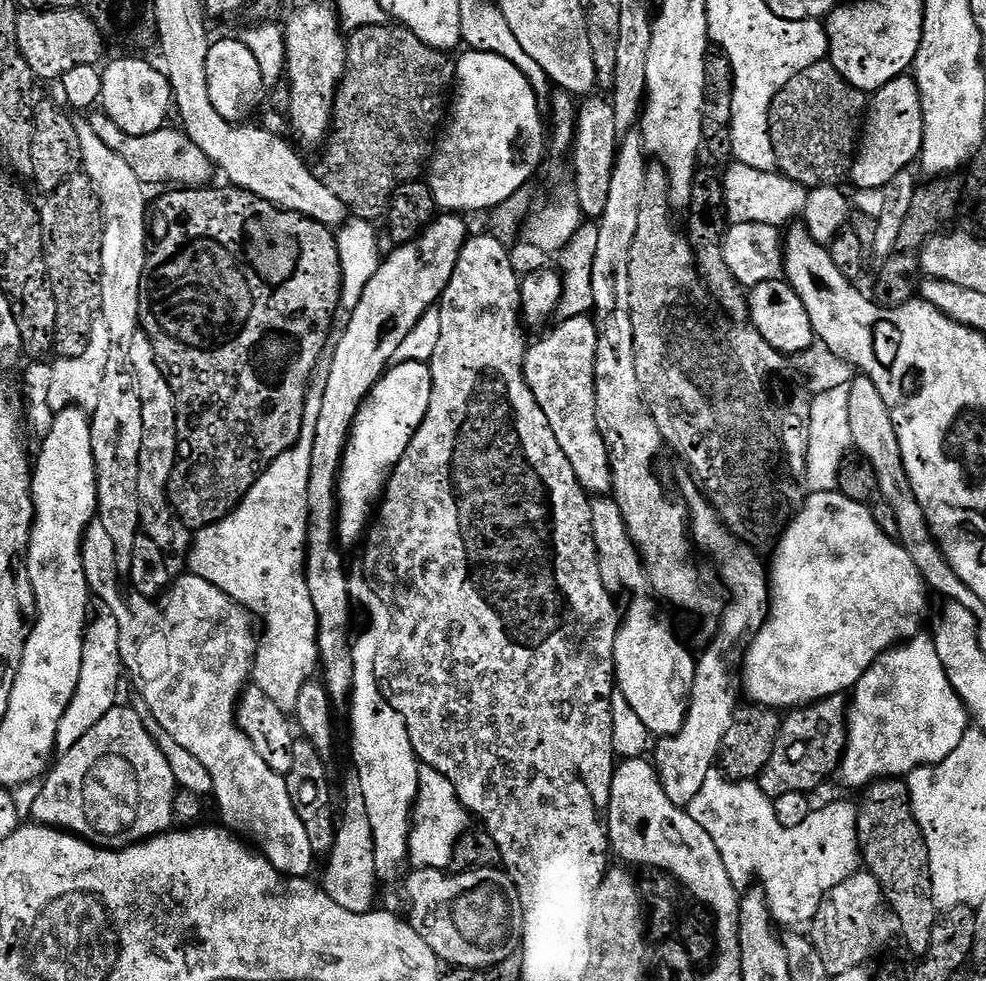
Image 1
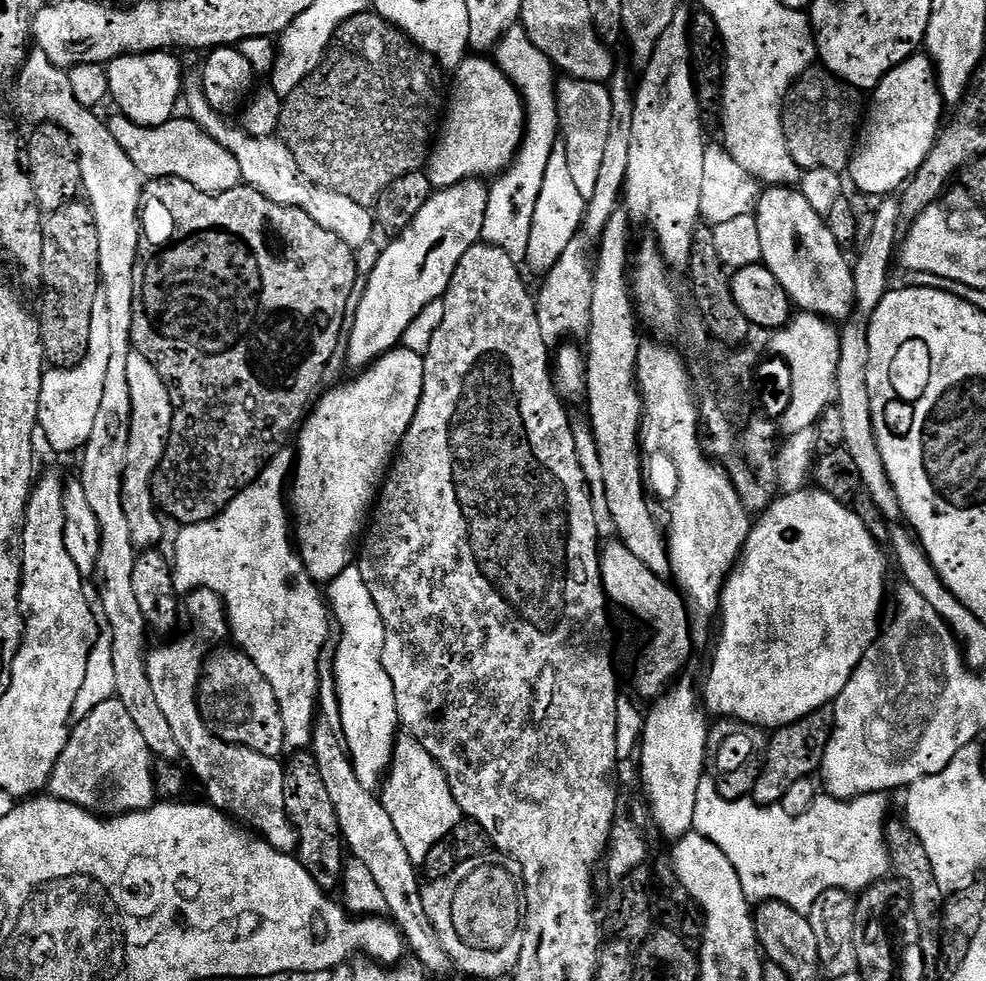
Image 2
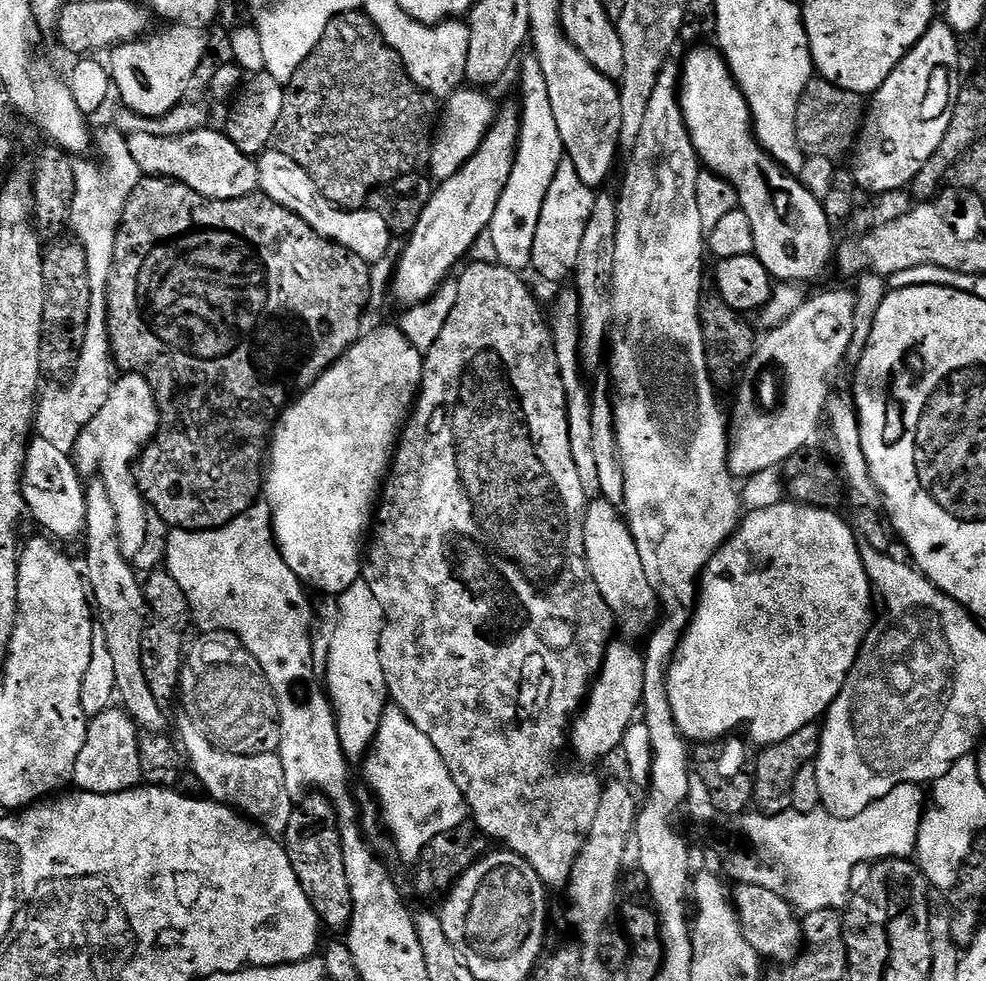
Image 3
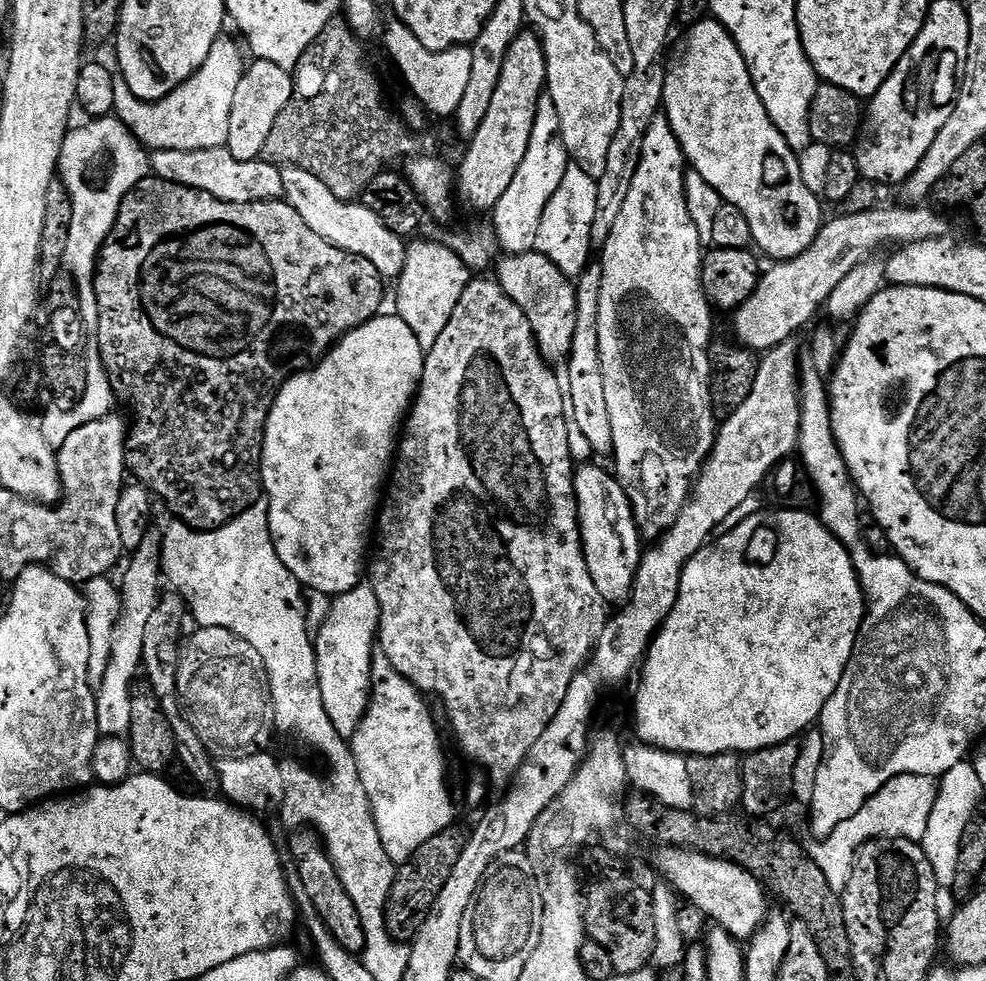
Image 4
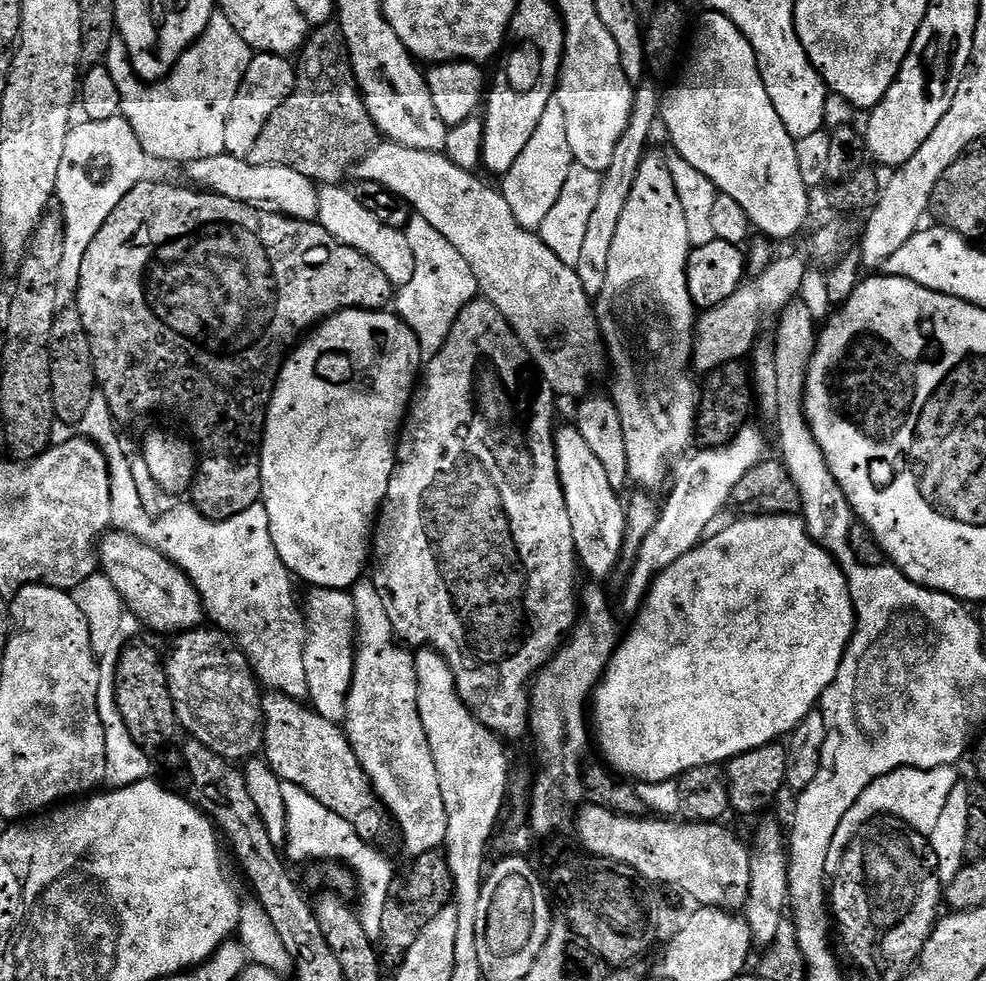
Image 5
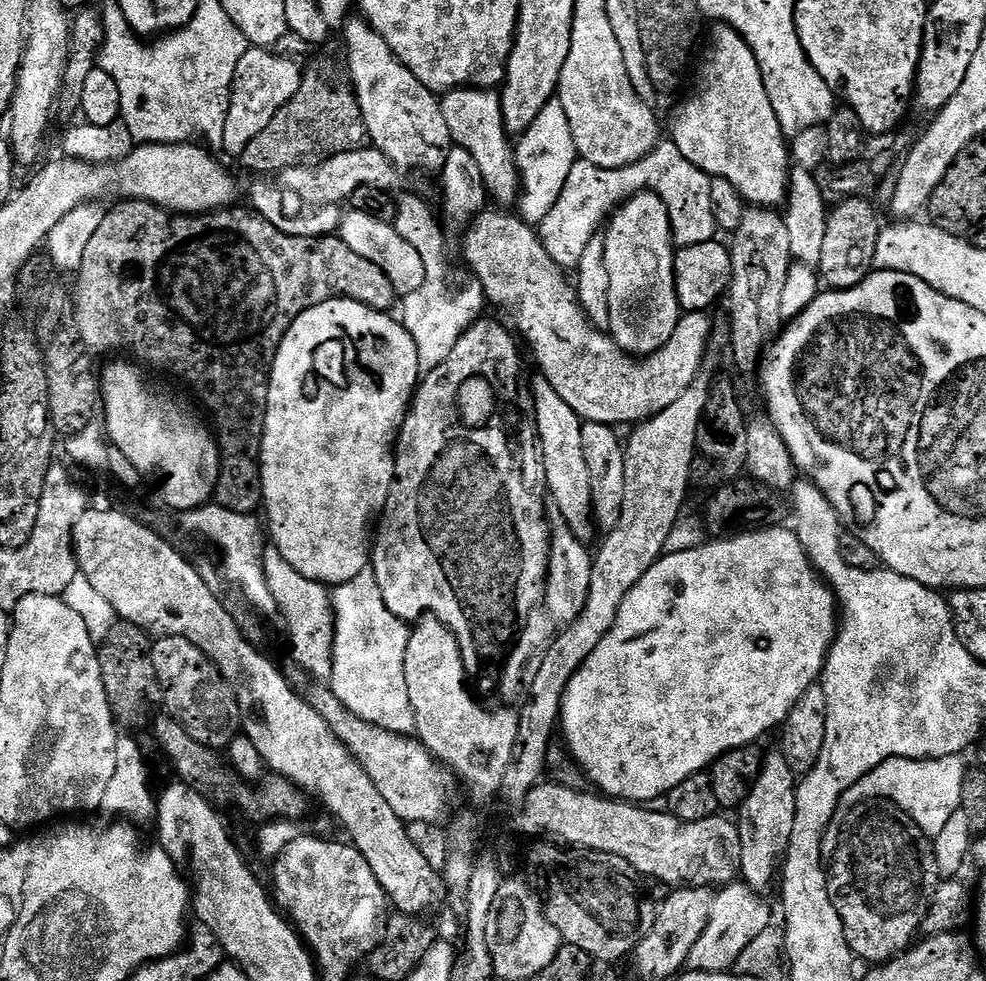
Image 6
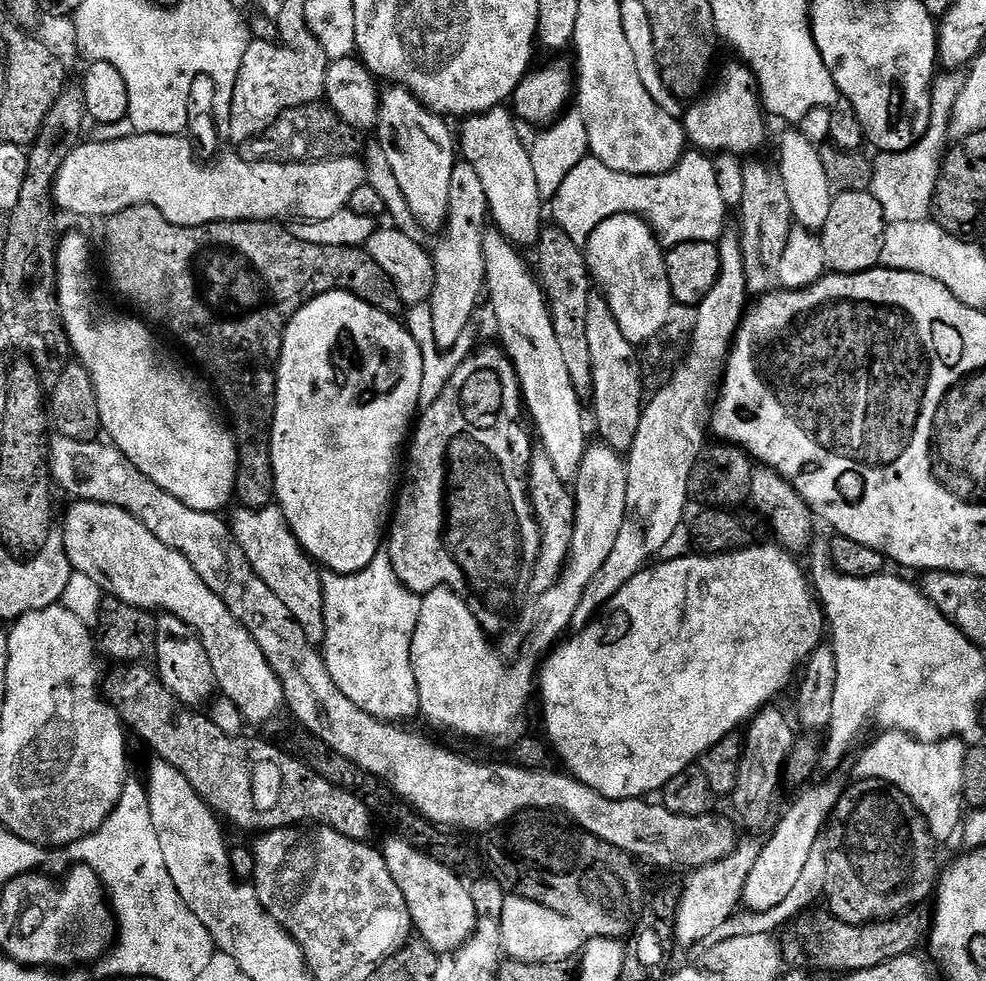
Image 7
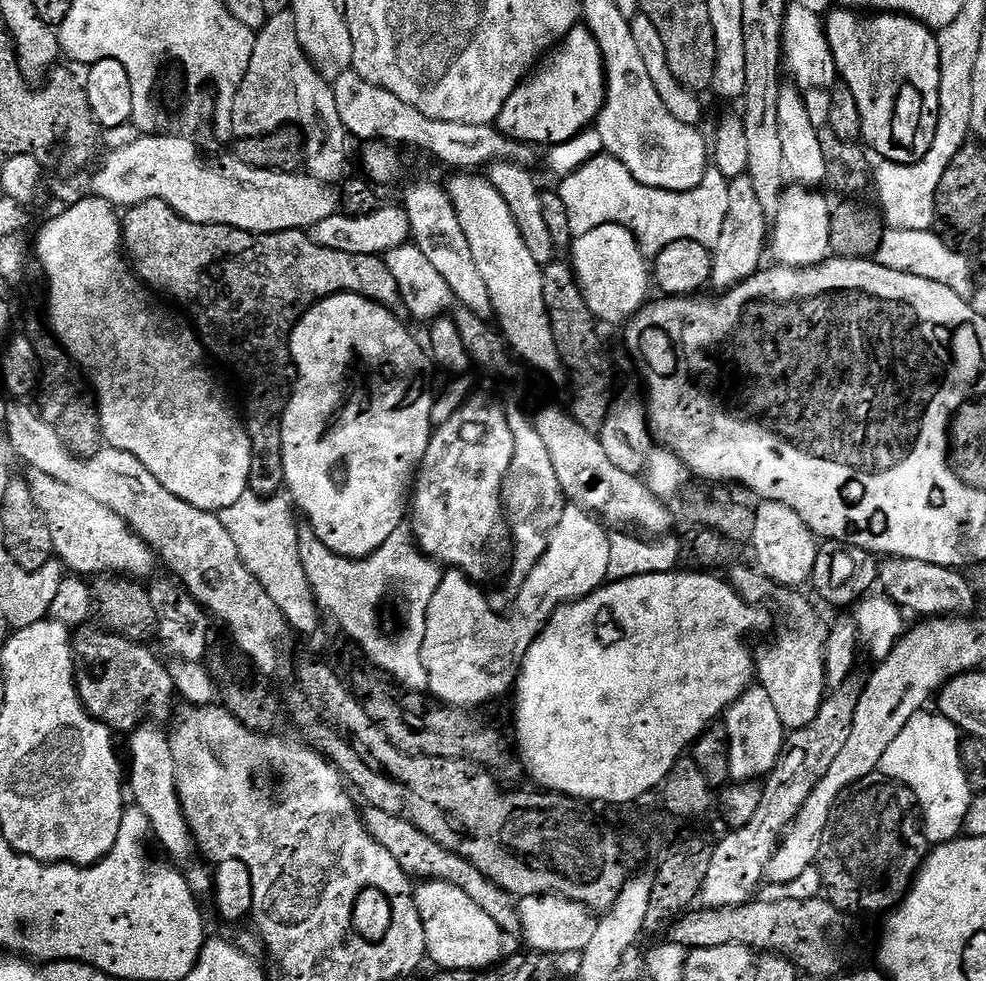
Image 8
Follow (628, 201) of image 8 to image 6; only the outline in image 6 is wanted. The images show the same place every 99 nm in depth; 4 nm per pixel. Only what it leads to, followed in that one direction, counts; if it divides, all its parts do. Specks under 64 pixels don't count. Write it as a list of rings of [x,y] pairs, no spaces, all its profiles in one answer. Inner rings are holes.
[[[671,142],[657,144],[649,156],[621,168],[603,168],[594,166],[594,162],[577,159],[574,170],[570,170],[570,178],[566,178],[566,186],[562,186],[562,194],[558,194],[558,202],[554,202],[554,210],[550,210],[550,214],[546,214],[546,218],[538,225],[540,241],[542,246],[546,246],[546,254],[550,254],[550,258],[554,258],[554,262],[558,262],[561,268],[575,269],[582,258],[582,250],[590,246],[590,238],[598,235],[616,209],[621,204],[625,204],[630,197],[647,191],[662,198],[670,214],[673,241],[680,248],[694,246],[698,242],[715,240],[718,236],[718,229],[714,218],[714,198],[710,198],[712,181],[713,177],[707,176],[698,166],[694,166],[694,162],[682,158],[678,146]]]

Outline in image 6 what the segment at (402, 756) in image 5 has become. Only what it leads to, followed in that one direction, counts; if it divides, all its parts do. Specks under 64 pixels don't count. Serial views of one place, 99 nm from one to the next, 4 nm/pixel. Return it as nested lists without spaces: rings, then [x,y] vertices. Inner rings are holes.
[[[365,570],[362,574],[358,574],[358,578],[354,578],[350,582],[335,585],[332,608],[336,611],[336,637],[334,638],[334,658],[332,659],[332,678],[330,681],[332,692],[348,710],[358,718],[362,718],[362,722],[370,722],[387,732],[396,732],[399,736],[413,735],[416,731],[416,715],[414,714],[414,706],[410,706],[410,686],[406,686],[406,652],[412,637],[409,621],[400,620],[392,613],[390,606],[386,606],[386,598],[382,596],[376,575],[371,570]]]

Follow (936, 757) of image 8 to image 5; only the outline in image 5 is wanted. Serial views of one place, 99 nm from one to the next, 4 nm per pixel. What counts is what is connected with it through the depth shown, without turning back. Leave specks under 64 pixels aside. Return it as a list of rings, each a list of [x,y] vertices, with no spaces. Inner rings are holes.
[[[955,767],[946,768],[899,768],[882,778],[878,778],[846,810],[846,818],[838,826],[838,834],[832,843],[831,859],[839,862],[844,858],[844,849],[848,843],[856,837],[861,826],[875,816],[896,816],[899,820],[905,820],[911,828],[925,834],[931,834],[934,826],[938,826],[938,818],[946,807],[946,800],[950,798],[953,790],[958,787]]]

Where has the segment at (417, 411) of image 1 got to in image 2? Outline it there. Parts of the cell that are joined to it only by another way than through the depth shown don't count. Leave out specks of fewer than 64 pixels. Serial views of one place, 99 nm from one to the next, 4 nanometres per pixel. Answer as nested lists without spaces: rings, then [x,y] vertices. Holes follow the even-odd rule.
[[[397,346],[357,376],[360,376],[357,380],[341,388],[333,387],[333,392],[325,391],[298,432],[300,448],[294,468],[294,516],[300,519],[298,551],[305,568],[317,582],[338,578],[353,563],[353,553],[351,556],[348,551],[356,535],[357,540],[361,535],[370,509],[377,503],[378,493],[420,405],[424,357]]]

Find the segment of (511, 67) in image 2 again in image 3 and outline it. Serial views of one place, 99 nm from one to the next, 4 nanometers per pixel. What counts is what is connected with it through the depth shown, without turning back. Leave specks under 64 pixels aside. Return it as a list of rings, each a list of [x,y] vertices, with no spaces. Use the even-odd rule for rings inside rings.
[[[528,58],[522,64],[519,65],[520,141],[516,161],[510,182],[506,182],[502,198],[498,198],[498,210],[494,210],[494,218],[486,233],[496,251],[495,263],[518,273],[532,267],[534,233],[538,230],[538,218],[542,218],[542,202],[546,202],[546,190],[550,190],[550,182],[554,182],[554,174],[558,174],[558,166],[566,158],[562,134],[558,134],[558,122],[554,122],[554,110],[550,107],[546,74],[542,74],[542,66],[535,58]]]

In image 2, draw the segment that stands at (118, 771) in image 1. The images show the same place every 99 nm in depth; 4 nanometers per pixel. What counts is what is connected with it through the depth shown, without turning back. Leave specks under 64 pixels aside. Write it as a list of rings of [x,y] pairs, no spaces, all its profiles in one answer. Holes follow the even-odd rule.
[[[113,698],[106,702],[102,702],[102,706],[98,706],[95,710],[90,710],[90,714],[86,714],[86,718],[75,721],[74,727],[71,729],[68,737],[68,742],[62,750],[62,754],[58,758],[58,762],[54,766],[52,777],[48,779],[47,791],[50,793],[51,799],[65,800],[74,806],[84,808],[87,812],[94,812],[99,814],[101,817],[111,818],[126,812],[147,812],[153,804],[157,803],[158,797],[156,795],[156,787],[152,781],[153,775],[154,757],[152,752],[147,748],[146,741],[142,738],[141,731],[138,730],[138,727],[134,726],[134,721],[130,718],[129,711],[126,710],[120,700]]]

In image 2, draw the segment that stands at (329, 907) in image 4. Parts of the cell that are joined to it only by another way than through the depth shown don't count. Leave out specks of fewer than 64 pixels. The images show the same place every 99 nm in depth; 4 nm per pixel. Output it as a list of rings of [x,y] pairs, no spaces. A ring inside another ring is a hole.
[[[300,750],[292,761],[287,761],[284,769],[284,793],[288,821],[296,829],[296,851],[300,864],[325,890],[341,883],[346,871],[346,845],[340,835],[338,814],[334,814],[334,805],[330,803],[330,794],[326,794],[326,785],[322,783],[322,774],[318,774],[318,762],[311,751]]]

